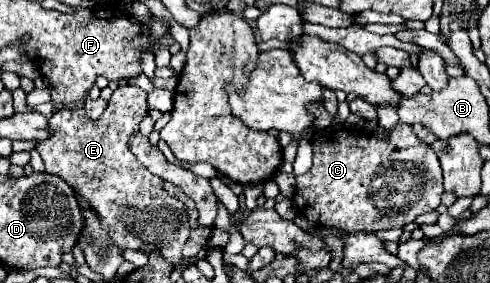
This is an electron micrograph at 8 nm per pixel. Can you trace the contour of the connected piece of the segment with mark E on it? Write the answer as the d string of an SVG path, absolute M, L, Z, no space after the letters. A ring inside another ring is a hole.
M120 86L98 120L90 120L84 108L56 112L50 118L52 138L40 142L36 150L46 164L46 172L64 178L98 212L102 226L122 250L158 252L178 266L190 234L186 208L162 188L162 178L144 168L128 150L128 138L138 130L144 116L148 116L146 92L138 86Z

